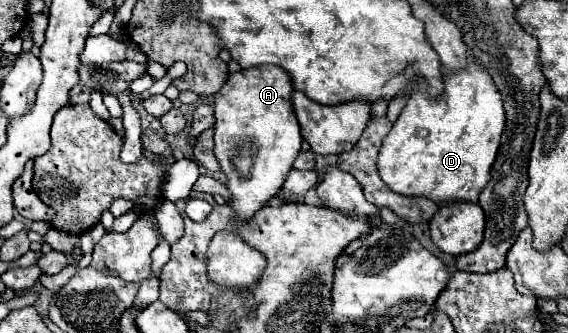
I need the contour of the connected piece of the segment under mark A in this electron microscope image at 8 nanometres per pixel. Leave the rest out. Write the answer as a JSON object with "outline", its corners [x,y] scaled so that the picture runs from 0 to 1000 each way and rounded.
{"outline":[[[456,195],[403,219],[400,249],[379,279],[379,471],[403,538],[400,562],[410,580],[410,604],[403,616],[417,628],[424,658],[445,652],[445,640],[456,634],[470,610],[470,598],[477,598],[498,562],[505,520],[512,514],[512,489],[530,453],[533,411],[512,315],[512,279],[512,225],[488,195]]]}

